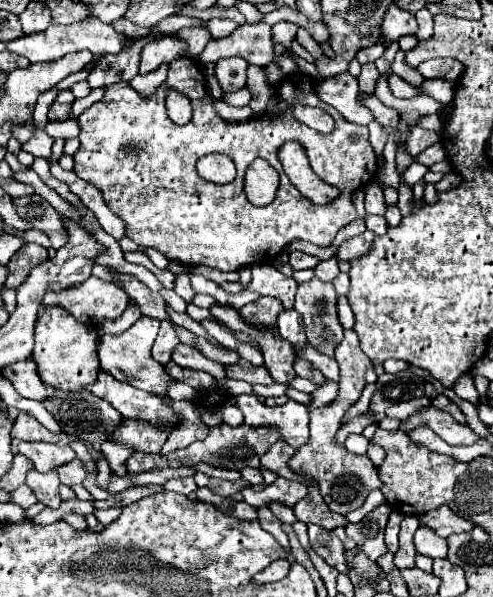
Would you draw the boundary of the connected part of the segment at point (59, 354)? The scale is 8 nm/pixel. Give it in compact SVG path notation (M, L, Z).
M52 306L44 308L44 312L38 316L34 338L36 344L32 358L38 364L38 374L44 380L44 384L72 392L72 390L82 390L84 386L96 380L96 374L100 370L96 354L96 342L98 342L96 328L88 328L86 324L80 324L70 312L64 312L64 308Z

